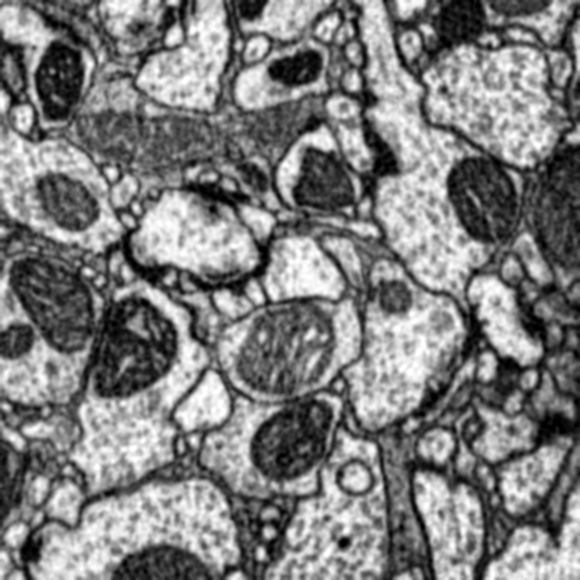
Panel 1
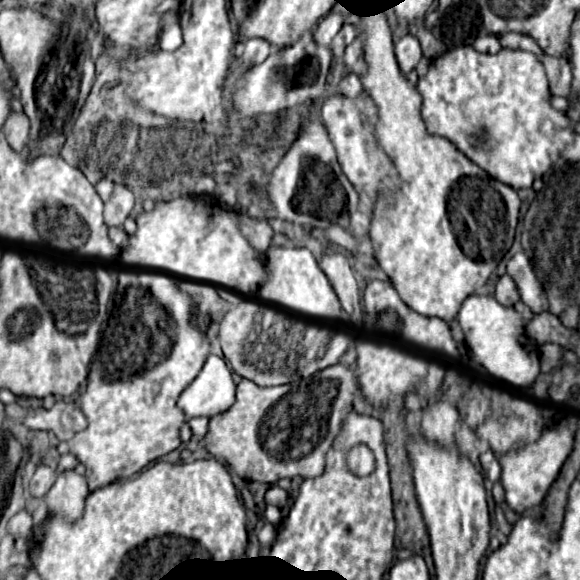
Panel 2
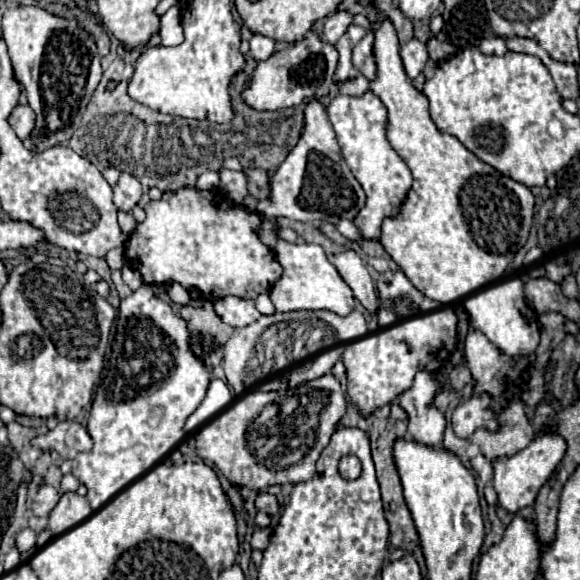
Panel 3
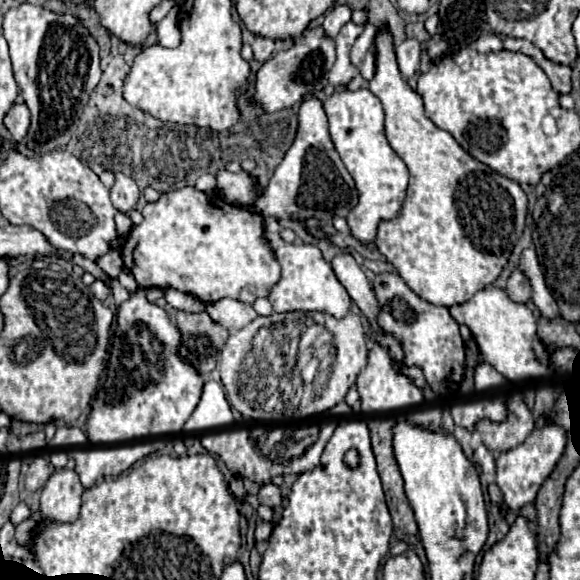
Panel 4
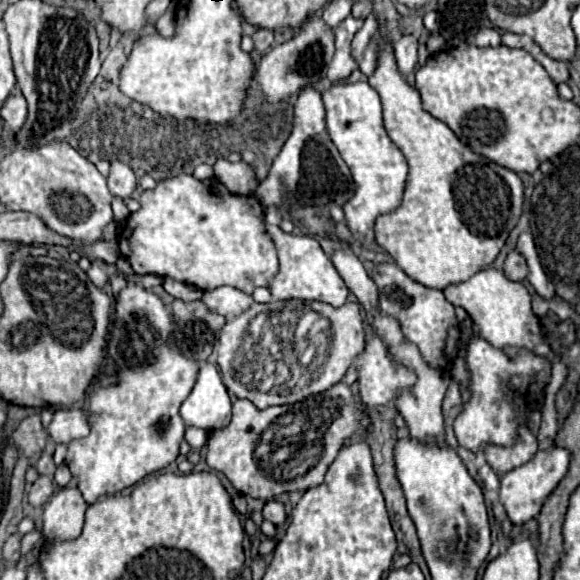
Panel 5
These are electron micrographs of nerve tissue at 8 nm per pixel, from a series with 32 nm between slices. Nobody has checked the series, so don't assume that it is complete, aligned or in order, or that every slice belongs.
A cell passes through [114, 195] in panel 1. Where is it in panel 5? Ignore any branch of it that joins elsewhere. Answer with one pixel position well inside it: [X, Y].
[122, 181]

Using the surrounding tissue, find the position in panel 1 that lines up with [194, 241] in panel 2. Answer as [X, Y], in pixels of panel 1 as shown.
[198, 228]

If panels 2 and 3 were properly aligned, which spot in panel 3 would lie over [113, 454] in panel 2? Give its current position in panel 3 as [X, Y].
[117, 476]

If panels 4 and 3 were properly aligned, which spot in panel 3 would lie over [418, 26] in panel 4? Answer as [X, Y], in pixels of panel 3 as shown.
[422, 29]

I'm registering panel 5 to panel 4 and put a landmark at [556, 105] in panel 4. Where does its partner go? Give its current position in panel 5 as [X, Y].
[554, 97]

